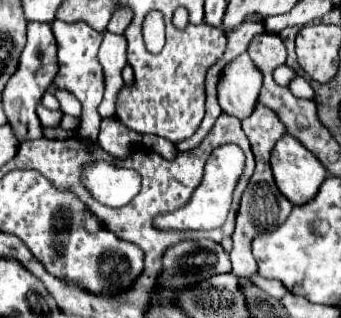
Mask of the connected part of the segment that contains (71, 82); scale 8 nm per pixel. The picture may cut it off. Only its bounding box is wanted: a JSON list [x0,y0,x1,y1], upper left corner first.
[50,21,104,143]

